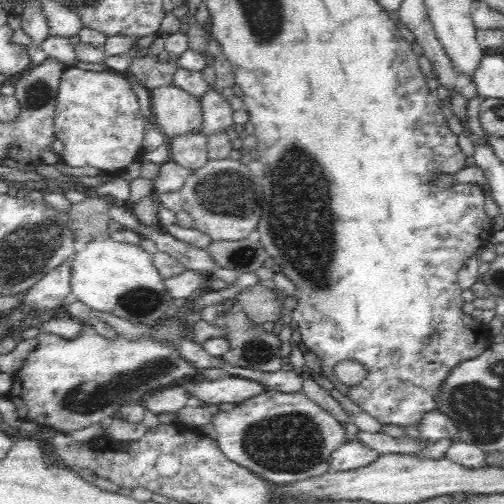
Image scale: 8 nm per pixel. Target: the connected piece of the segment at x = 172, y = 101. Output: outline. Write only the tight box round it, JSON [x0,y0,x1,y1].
[149,84,203,140]

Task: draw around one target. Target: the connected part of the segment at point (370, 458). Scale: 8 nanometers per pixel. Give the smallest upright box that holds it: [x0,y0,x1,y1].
[330,441,379,472]

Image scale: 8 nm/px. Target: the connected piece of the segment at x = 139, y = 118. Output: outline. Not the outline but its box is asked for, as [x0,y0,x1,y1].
[55,66,147,174]

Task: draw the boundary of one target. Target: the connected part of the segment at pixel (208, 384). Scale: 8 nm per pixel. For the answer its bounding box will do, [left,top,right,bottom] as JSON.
[189,376,266,405]

